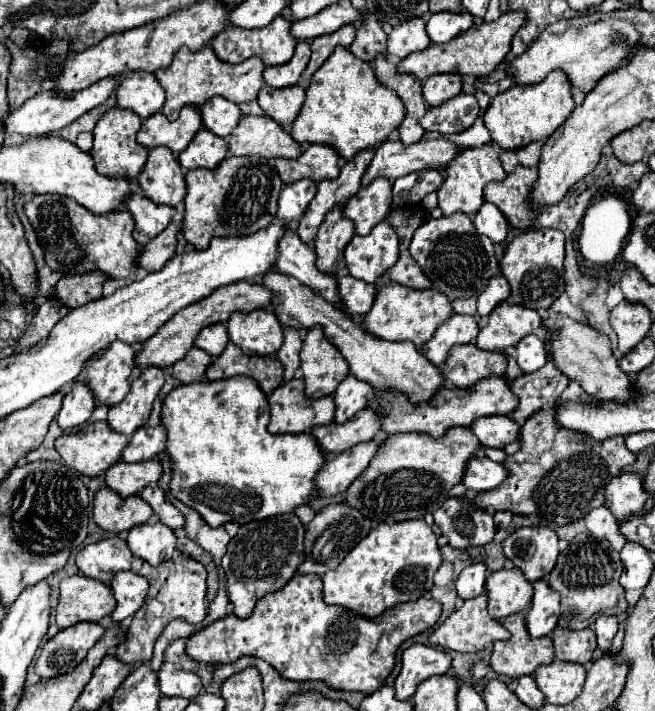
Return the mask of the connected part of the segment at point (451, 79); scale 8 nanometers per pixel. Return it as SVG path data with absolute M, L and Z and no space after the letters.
M455 73L433 75L423 83L423 97L431 107L443 105L443 101L449 101L459 93L461 93L461 75Z

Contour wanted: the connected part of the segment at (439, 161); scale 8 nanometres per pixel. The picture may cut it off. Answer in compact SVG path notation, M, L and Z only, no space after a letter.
M425 135L419 143L413 143L413 145L403 145L401 141L385 141L375 149L375 157L371 159L371 165L367 167L367 173L363 175L361 185L369 185L377 177L387 177L389 181L395 181L397 177L403 177L403 175L413 173L413 171L447 167L449 161L459 151L461 151L461 147L457 147L455 143L445 141L445 139L429 139L429 135Z

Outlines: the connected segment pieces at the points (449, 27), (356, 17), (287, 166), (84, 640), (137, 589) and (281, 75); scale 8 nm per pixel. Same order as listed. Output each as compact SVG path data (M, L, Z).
M463 11L463 13L433 13L427 21L427 33L433 43L447 43L453 37L465 33L473 25L473 17Z
M339 1L321 13L307 17L303 21L293 21L291 33L297 39L315 39L321 35L335 33L339 27L363 21L363 13L351 5L351 1Z
M309 145L297 159L277 159L275 169L285 185L299 179L319 183L339 175L339 155L329 145Z
M77 623L59 631L43 645L35 663L35 673L47 681L49 677L75 669L103 633L105 629L99 623Z
M119 571L115 573L111 581L113 595L117 599L117 607L111 613L111 619L115 623L121 623L127 617L133 617L135 611L143 605L149 583L145 577L133 573L133 571Z
M299 43L293 59L289 63L279 65L279 67L265 67L265 71L263 71L265 85L269 85L273 89L283 89L283 87L295 85L309 63L309 57L311 57L309 43Z

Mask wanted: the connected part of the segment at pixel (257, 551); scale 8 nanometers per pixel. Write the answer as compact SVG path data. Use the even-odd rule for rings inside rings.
M285 513L285 515L275 515L263 521L251 521L241 525L237 537L233 537L227 545L227 553L223 557L223 569L227 575L227 593L229 593L229 601L235 607L235 615L239 619L247 619L253 613L255 603L265 597L267 593L273 593L277 589L281 589L297 571L297 567L303 563L305 553L303 553L303 535L305 535L305 527L299 521L299 517L295 513Z

